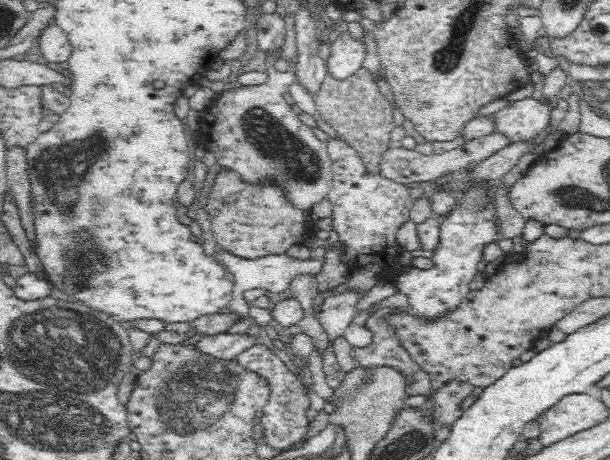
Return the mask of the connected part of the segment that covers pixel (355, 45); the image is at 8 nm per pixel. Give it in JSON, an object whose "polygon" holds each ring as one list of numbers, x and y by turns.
{"polygon":[[350,33,335,35,330,45,330,57,325,63,328,77,340,80,353,75,363,68,366,53,366,45]]}

